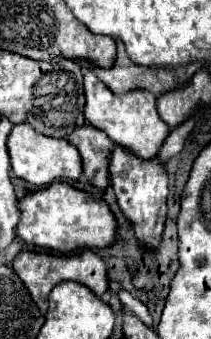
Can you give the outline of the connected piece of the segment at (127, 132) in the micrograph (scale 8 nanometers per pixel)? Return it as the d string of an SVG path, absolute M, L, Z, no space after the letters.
M92 70L84 72L84 92L86 92L86 120L90 126L106 132L118 146L136 154L140 160L152 160L162 148L170 134L168 124L156 112L156 96L146 90L132 90L124 96L116 96Z

